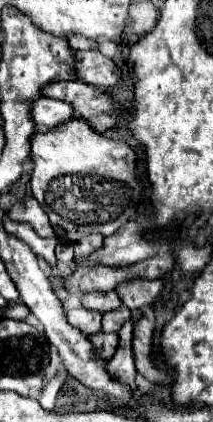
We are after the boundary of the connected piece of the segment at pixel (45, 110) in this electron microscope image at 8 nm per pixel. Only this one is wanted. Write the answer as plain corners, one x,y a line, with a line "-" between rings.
43,97
33,105
33,121
37,125
37,131
65,125
73,117
75,117
73,115
73,105
67,103
67,101
63,103
61,99

